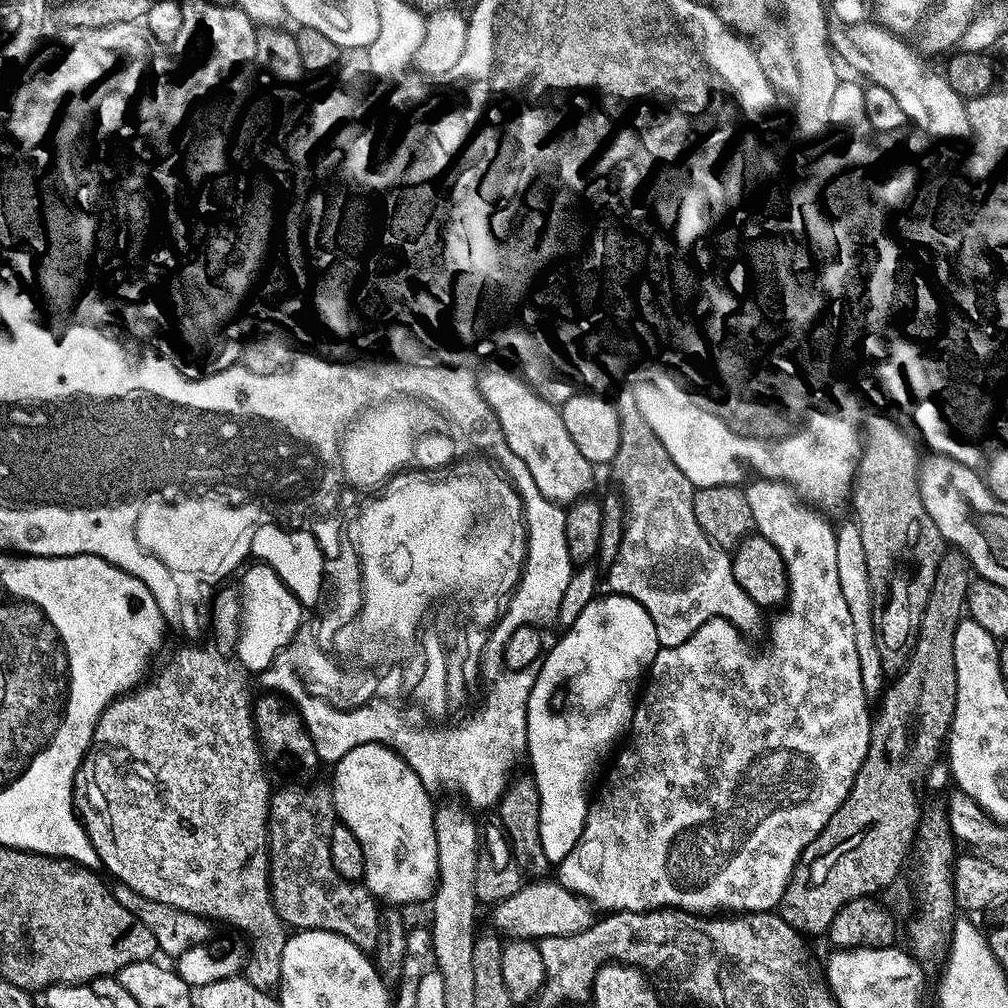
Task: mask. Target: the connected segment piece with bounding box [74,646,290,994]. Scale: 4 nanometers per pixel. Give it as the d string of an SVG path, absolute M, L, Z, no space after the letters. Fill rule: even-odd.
M186 646L152 681L141 683L140 687L129 692L127 696L113 700L96 727L96 738L92 751L80 765L80 774L76 778L74 807L79 819L92 839L94 850L98 854L103 871L113 881L125 884L142 898L186 910L195 916L203 916L209 921L221 920L224 924L233 924L238 931L248 934L252 940L252 952L247 957L246 978L261 993L275 993L280 987L282 978L282 955L290 939L288 924L275 910L272 900L272 882L270 879L270 849L268 847L268 816L272 812L272 794L274 784L268 781L266 763L257 740L256 721L253 720L254 695L248 689L249 677L244 668L234 663L230 655L211 652L208 648Z

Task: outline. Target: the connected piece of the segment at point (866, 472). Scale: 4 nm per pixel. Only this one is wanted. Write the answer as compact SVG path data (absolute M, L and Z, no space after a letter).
M884 416L871 417L866 428L866 443L856 470L856 482L852 486L851 507L856 507L855 523L860 525L862 547L866 549L866 567L870 570L870 590L874 598L874 626L878 634L878 646L882 654L885 673L899 674L908 667L916 649L922 626L922 614L926 614L926 602L934 590L934 578L938 578L938 566L942 562L946 545L934 518L926 511L920 493L920 466L922 455L916 444L895 424Z

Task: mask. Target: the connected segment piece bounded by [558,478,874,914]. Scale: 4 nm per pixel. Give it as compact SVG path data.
M756 478L752 485L747 485L746 491L748 501L750 502L750 510L752 511L752 522L755 531L768 539L770 543L778 550L778 554L782 554L784 565L788 571L788 598L786 607L779 613L780 617L772 624L772 641L768 644L765 652L751 652L748 649L745 633L735 628L728 620L711 620L706 622L706 626L702 626L692 637L686 642L682 642L682 646L674 646L673 648L661 648L656 656L656 661L652 664L650 671L646 676L646 687L643 689L642 695L639 697L636 705L636 717L632 720L630 735L627 737L626 743L619 749L618 755L615 757L616 765L612 768L612 773L608 776L608 781L604 784L604 789L600 792L600 797L591 801L588 809L588 817L586 818L586 826L582 830L582 838L578 842L578 846L574 846L574 854L570 854L570 858L566 858L563 864L559 865L558 880L564 885L564 888L580 896L584 901L595 906L601 913L611 914L614 912L657 912L659 908L677 908L679 912L695 912L697 914L772 914L777 911L784 903L784 895L792 881L792 875L795 874L797 866L805 850L810 846L810 842L814 842L822 834L822 830L826 830L826 826L830 822L830 818L834 818L834 814L838 814L838 810L846 802L846 798L850 794L850 790L854 786L854 782L858 778L858 770L862 770L862 762L866 762L866 754L872 745L872 725L874 723L874 712L870 707L870 701L866 690L862 686L862 662L858 662L858 646L854 643L854 622L850 619L850 606L846 606L846 598L842 595L842 586L838 582L838 542L836 541L837 529L828 525L829 517L821 514L815 507L809 506L802 502L795 488L790 484L783 483L773 478Z

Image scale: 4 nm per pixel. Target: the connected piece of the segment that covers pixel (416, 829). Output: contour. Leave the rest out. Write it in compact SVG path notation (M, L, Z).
M367 744L358 750L350 750L350 754L346 754L346 758L342 758L340 763L335 765L336 781L330 788L330 795L336 803L336 815L339 823L345 824L350 830L354 830L354 838L358 838L358 842L362 842L362 854L366 856L366 874L363 883L369 892L376 897L377 901L383 902L388 906L404 906L400 904L420 904L431 901L436 894L436 885L440 882L440 859L438 858L438 834L436 833L436 814L437 809L432 806L433 793L422 782L422 778L418 778L418 774L414 774L414 770L410 770L410 766L405 762L393 748L384 748L381 744Z

